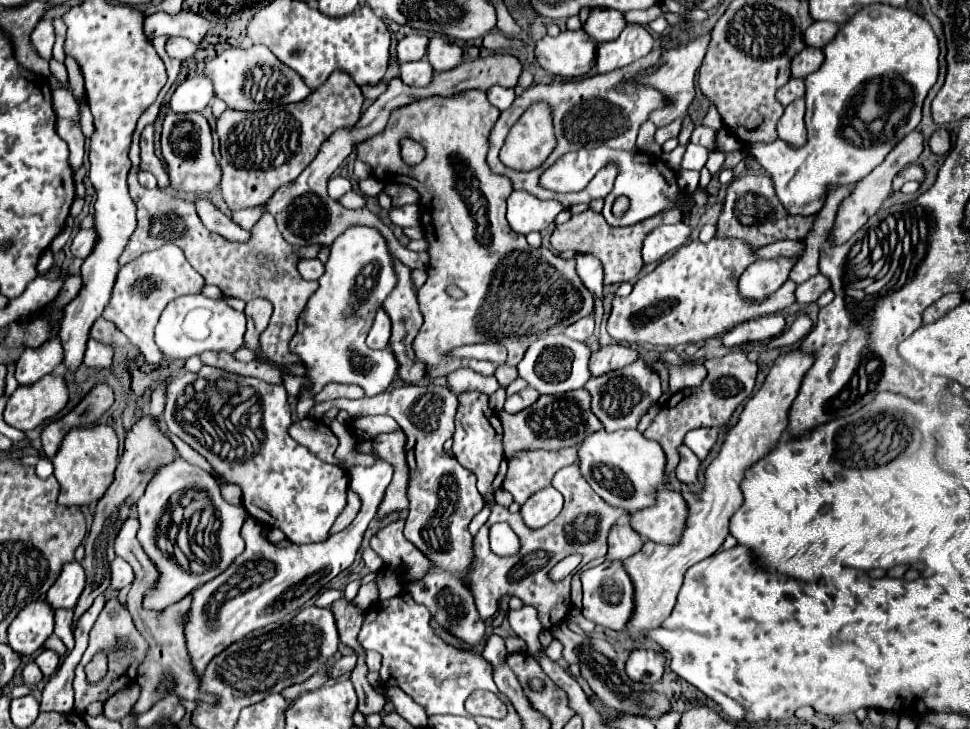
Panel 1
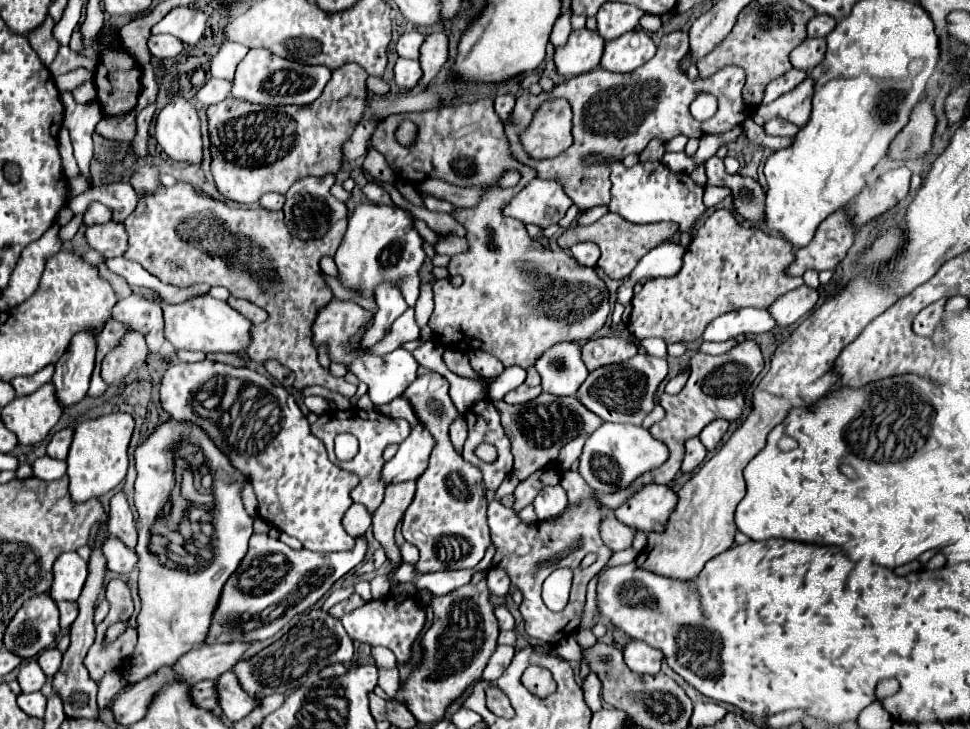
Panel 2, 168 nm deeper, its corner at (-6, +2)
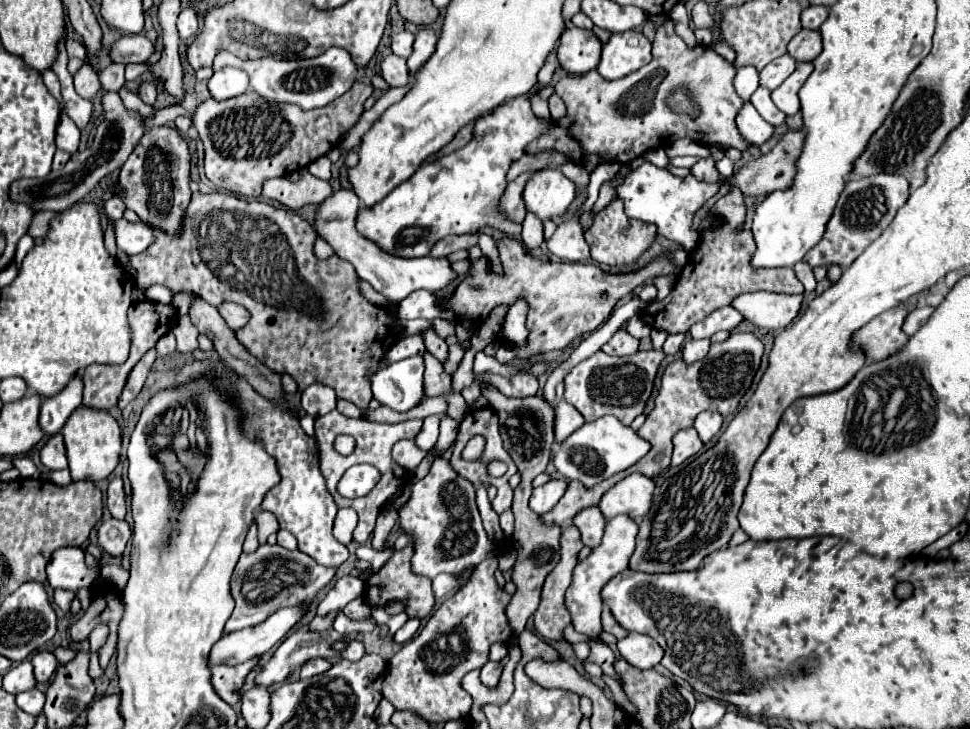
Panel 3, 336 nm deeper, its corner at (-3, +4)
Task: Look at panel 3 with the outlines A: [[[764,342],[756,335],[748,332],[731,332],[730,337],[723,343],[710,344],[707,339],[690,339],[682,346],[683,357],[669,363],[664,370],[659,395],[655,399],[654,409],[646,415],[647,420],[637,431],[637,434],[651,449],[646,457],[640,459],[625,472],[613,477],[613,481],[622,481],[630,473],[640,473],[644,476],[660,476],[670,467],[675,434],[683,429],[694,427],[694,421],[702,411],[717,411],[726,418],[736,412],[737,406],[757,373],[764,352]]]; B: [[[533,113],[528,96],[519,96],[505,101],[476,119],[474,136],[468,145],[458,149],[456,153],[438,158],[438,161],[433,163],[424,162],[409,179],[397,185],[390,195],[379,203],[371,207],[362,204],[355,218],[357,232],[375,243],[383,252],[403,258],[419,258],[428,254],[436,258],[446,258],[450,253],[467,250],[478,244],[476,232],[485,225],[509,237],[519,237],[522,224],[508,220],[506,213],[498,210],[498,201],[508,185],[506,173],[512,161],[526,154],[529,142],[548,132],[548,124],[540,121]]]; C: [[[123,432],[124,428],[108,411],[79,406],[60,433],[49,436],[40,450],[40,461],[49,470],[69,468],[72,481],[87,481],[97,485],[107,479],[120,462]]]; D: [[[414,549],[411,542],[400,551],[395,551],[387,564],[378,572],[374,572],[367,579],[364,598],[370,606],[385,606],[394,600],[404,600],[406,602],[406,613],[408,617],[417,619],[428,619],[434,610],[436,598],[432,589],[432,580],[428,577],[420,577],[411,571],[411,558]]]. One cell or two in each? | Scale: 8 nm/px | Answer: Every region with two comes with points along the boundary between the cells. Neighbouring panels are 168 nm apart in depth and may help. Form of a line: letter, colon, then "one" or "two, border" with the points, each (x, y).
A: two, border (710, 344), (706, 355), (695, 362), (685, 363), (682, 359)
B: two, border (475, 234), (463, 233), (442, 236), (432, 245), (430, 253)
C: two, border (60, 431), (65, 449), (68, 467)
D: one

